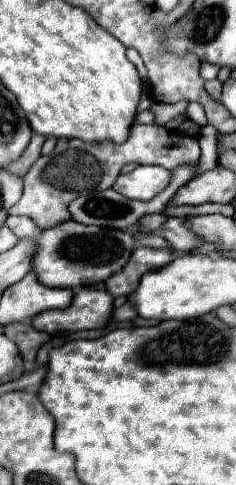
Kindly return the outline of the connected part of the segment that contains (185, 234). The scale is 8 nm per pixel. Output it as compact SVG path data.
M170 217L164 225L164 233L162 233L170 245L178 251L198 251L206 241L196 235L188 225L186 225L186 217Z

